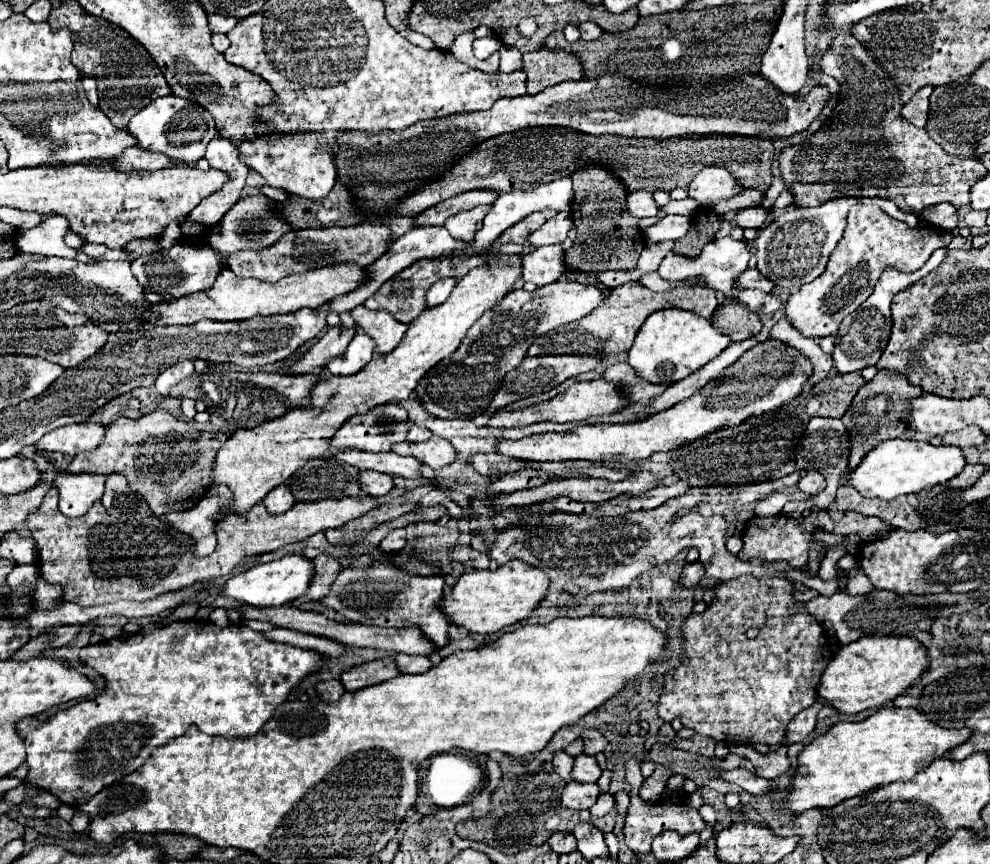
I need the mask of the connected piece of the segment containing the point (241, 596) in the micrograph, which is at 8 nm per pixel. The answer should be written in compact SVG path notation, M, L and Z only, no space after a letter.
M287 555L277 561L261 563L257 567L251 567L249 571L229 577L227 583L223 585L223 595L243 601L245 605L253 605L253 607L279 607L279 605L285 605L285 603L297 599L299 595L303 595L309 589L313 575L315 575L315 571L313 571L313 563L309 559L305 559L301 555Z

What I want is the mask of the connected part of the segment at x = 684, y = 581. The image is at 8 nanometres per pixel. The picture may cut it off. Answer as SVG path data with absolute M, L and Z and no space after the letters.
M695 561L695 563L685 563L683 573L681 573L681 577L679 577L679 583L681 583L683 587L695 587L695 585L703 579L703 575L705 575L705 571L703 571L703 567L701 567L699 561Z

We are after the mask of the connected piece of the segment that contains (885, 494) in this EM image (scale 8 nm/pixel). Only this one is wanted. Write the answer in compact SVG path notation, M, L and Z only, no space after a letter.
M893 439L885 441L851 471L851 479L847 481L855 487L863 497L879 497L879 499L895 499L899 495L919 493L921 489L939 485L955 477L965 467L965 459L959 447L953 445L929 445L913 439Z

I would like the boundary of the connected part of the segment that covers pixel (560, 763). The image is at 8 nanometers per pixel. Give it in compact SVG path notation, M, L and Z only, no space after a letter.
M557 751L553 755L553 769L559 773L565 781L571 781L571 769L573 769L573 757L567 755L565 751Z

